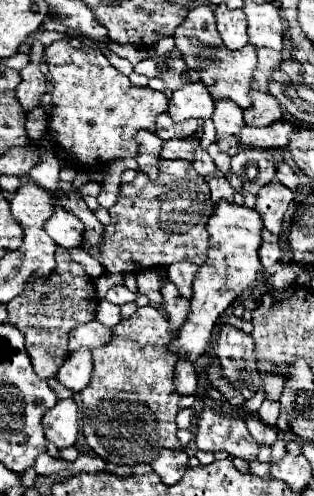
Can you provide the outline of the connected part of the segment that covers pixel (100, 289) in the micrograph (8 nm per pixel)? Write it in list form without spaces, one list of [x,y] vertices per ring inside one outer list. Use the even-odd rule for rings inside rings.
[[[103,274],[94,282],[98,299],[104,299],[106,297],[107,291],[109,291],[109,289],[115,285],[122,284],[123,280],[124,274]]]

